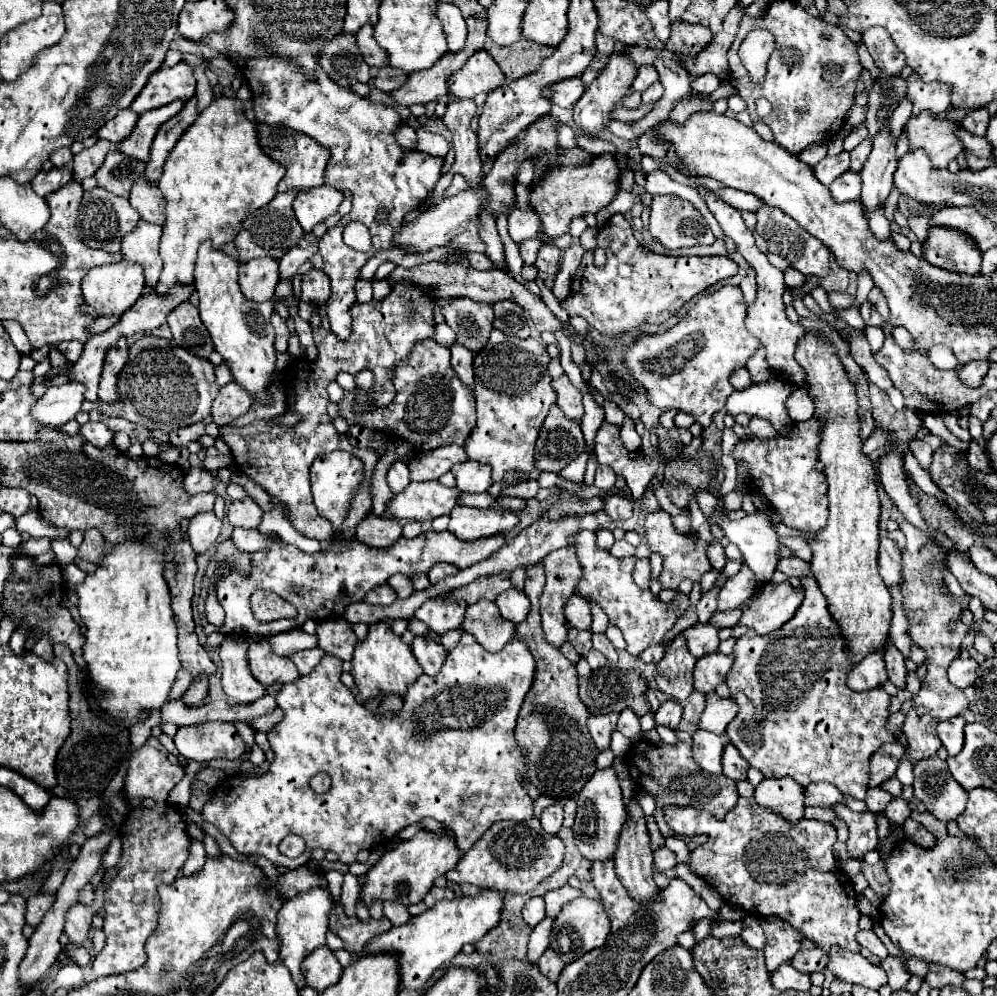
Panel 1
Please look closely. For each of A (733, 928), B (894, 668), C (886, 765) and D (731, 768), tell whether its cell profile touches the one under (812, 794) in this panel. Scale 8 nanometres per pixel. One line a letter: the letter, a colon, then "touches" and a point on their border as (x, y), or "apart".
A: apart
B: apart
C: apart
D: apart

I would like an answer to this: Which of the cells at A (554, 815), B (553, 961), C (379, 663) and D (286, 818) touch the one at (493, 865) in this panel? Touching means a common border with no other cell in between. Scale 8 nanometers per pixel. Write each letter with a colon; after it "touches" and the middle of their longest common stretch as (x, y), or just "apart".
A: touches (545, 829)
B: apart
C: apart
D: touches (492, 824)

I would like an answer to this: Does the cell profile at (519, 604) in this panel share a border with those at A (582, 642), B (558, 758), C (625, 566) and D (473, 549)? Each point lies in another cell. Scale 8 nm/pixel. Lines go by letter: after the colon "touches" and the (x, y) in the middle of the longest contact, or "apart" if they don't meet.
A: apart
B: touches (529, 607)
C: apart
D: apart

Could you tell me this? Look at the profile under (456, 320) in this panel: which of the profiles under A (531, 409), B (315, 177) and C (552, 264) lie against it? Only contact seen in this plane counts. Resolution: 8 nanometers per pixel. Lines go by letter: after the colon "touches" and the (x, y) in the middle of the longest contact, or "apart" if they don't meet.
A: touches (485, 343)
B: apart
C: apart

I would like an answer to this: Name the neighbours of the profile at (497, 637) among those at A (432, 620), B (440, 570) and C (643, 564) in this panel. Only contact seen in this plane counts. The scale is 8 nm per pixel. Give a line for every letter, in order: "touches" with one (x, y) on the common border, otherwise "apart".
A: touches (463, 616)
B: apart
C: apart

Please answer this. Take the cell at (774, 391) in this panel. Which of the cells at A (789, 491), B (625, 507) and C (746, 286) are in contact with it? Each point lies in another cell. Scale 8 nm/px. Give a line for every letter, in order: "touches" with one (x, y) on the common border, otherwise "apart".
A: touches (787, 434)
B: apart
C: apart

